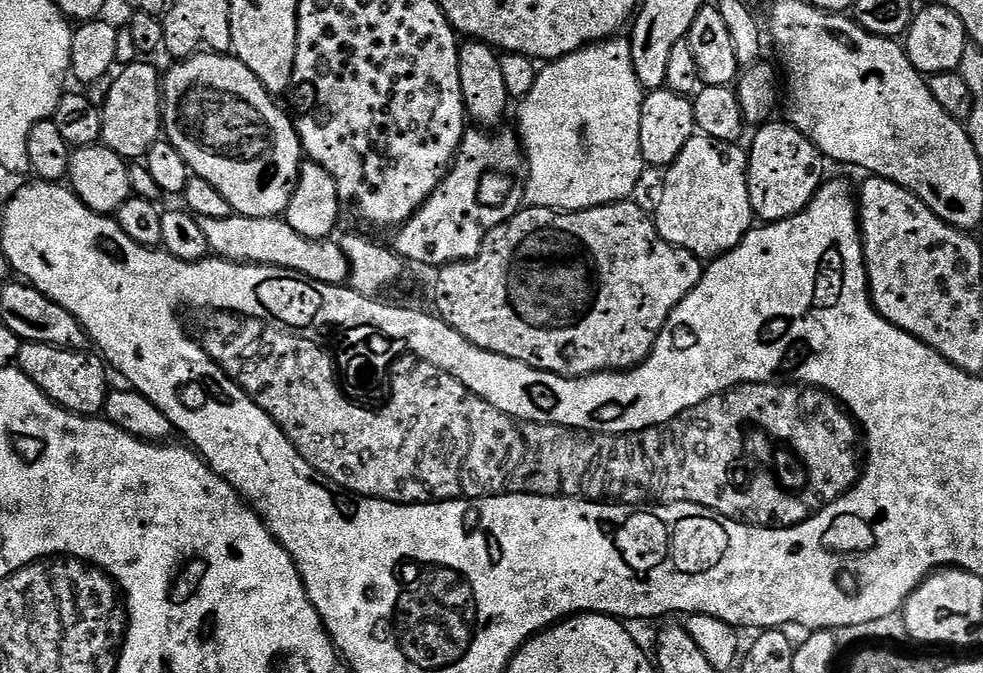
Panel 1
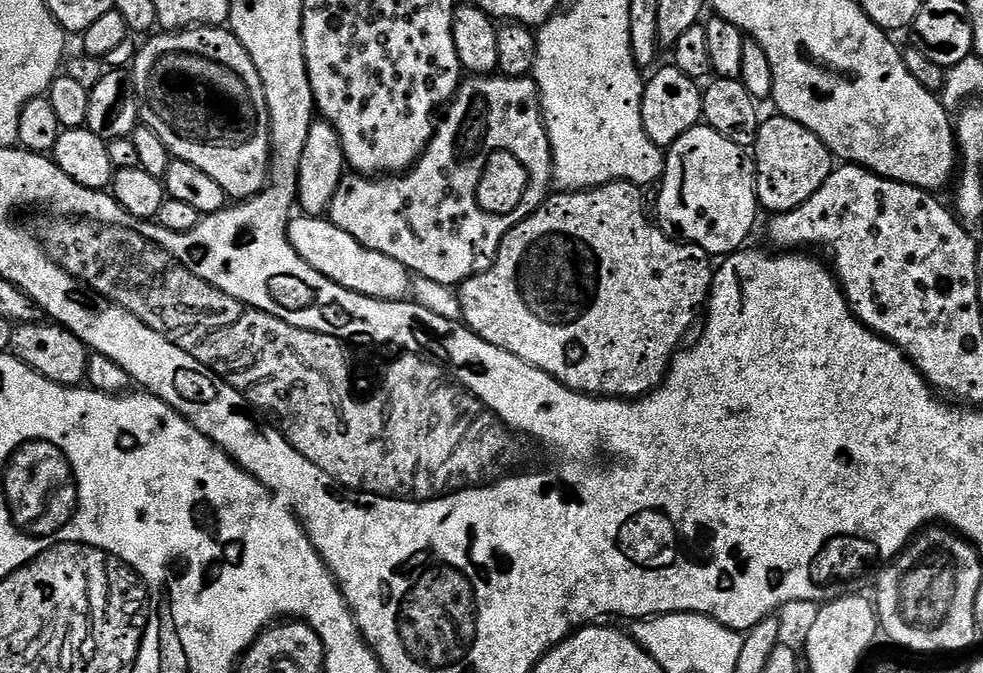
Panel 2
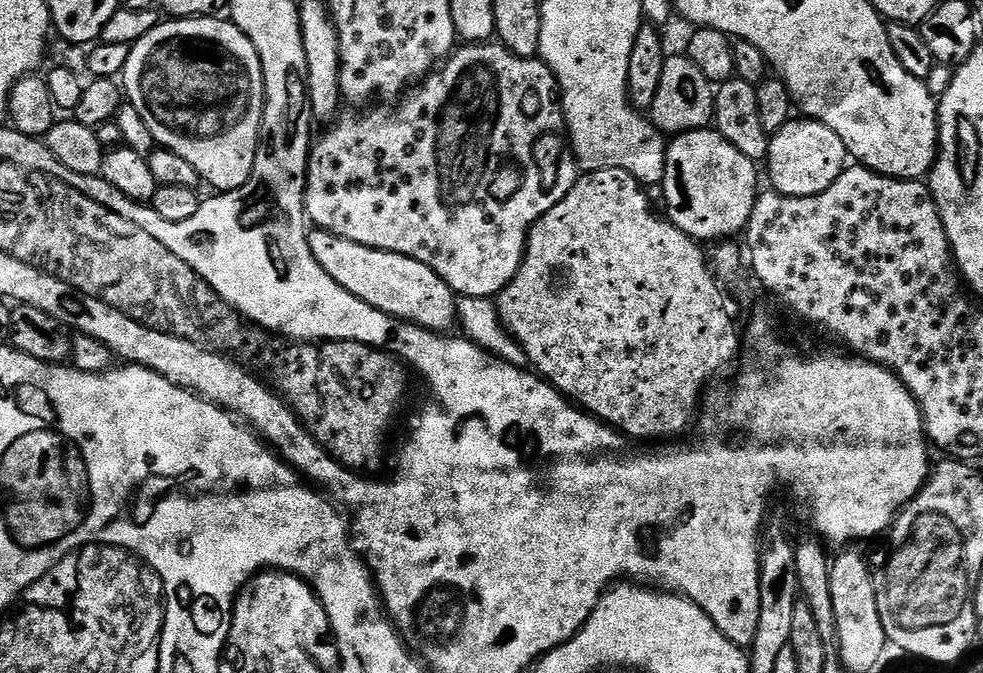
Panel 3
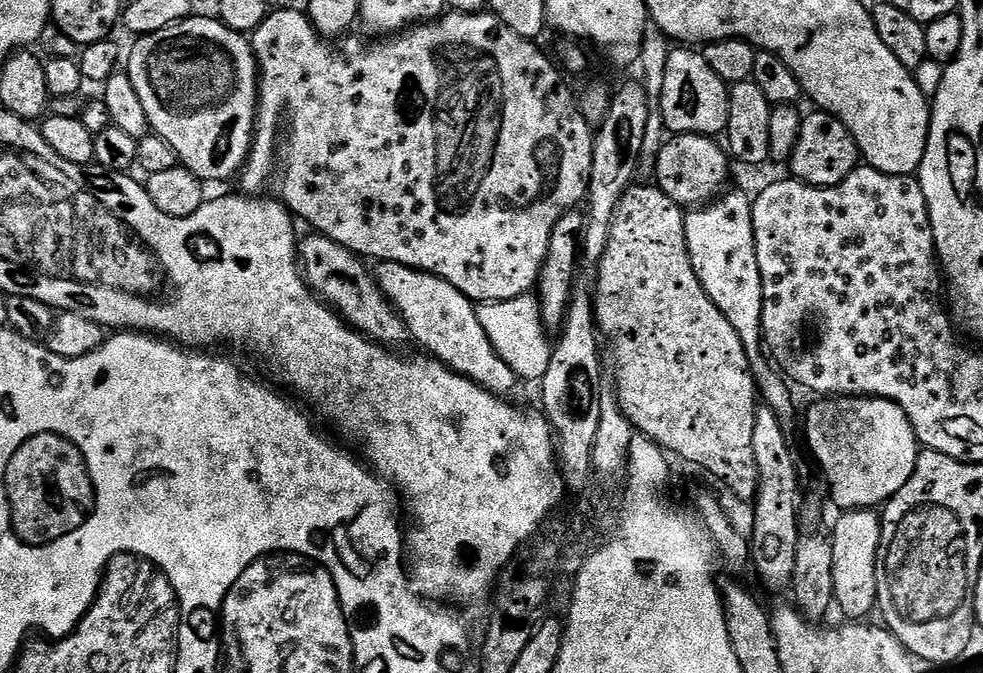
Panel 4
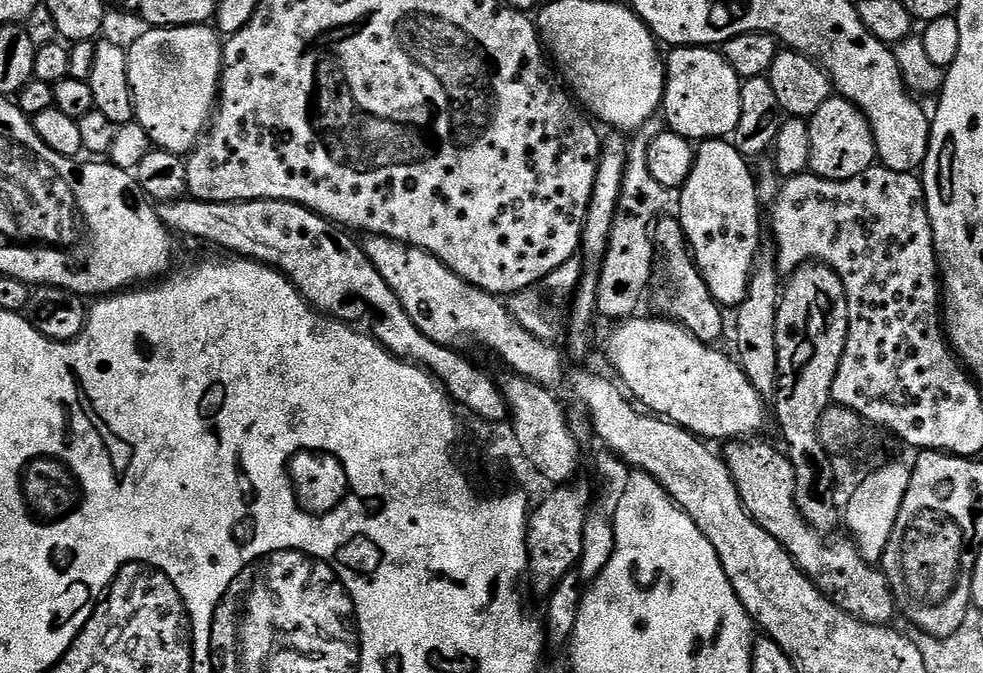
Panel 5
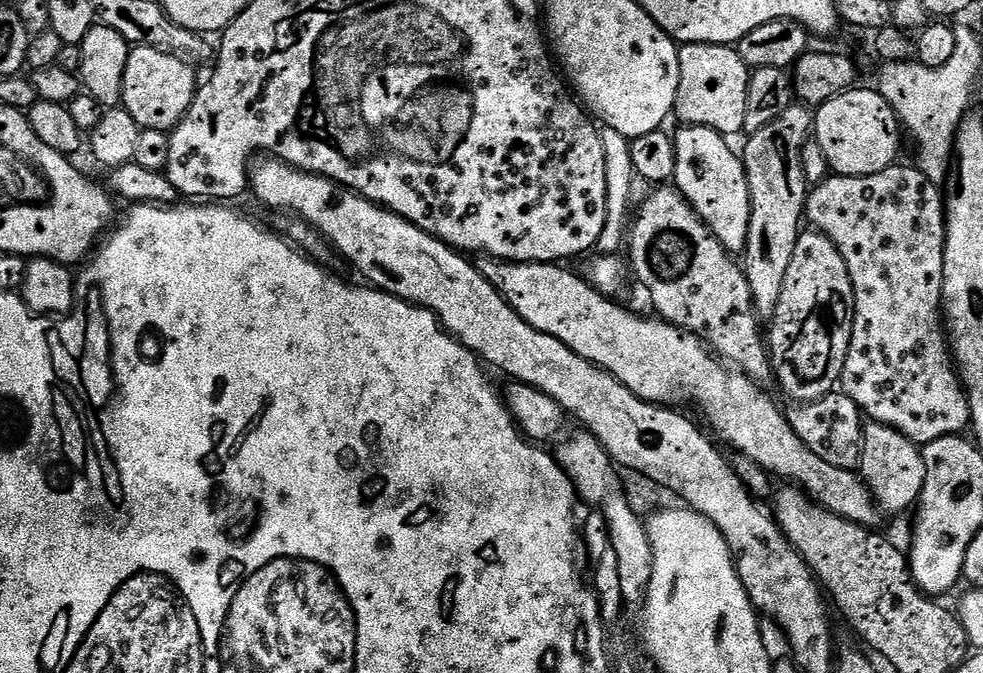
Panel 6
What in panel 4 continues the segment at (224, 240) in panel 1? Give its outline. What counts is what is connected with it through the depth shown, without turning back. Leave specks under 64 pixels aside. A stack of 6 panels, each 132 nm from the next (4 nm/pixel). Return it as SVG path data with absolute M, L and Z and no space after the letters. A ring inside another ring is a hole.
M380 262L375 265L374 277L385 298L396 308L411 335L413 341L420 343L427 355L440 361L444 367L456 372L459 376L464 376L467 380L482 386L487 392L493 392L495 396L511 397L512 391L516 387L521 387L522 381L516 376L514 370L502 362L494 346L490 344L490 338L486 336L486 330L482 330L482 322L478 322L476 304L450 282L442 278L432 276L428 272L419 272L417 268L407 268L398 262Z

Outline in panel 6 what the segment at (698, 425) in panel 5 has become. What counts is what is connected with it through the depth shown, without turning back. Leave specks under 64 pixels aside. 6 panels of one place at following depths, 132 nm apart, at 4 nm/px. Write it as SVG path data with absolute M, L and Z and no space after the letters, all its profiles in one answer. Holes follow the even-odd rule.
M484 258L479 261L478 267L480 273L489 280L495 288L504 295L506 302L511 306L527 322L530 326L534 326L534 330L542 330L546 334L550 334L554 338L558 338L558 342L562 342L570 350L574 350L574 354L578 354L582 358L586 358L590 363L596 364L602 370L606 370L618 382L622 382L622 386L629 388L635 396L642 398L651 404L659 404L661 406L684 406L680 404L694 404L697 403L701 408L703 414L710 420L711 426L735 449L734 452L741 454L748 459L755 461L760 468L765 472L771 474L773 477L781 476L784 482L791 482L793 485L799 486L828 512L834 513L835 516L846 518L855 524L863 524L865 526L876 526L876 523L882 519L882 514L878 509L875 500L872 497L872 492L863 482L863 479L853 469L839 468L834 466L826 458L818 458L818 454L814 454L814 450L810 450L810 446L806 446L802 442L802 438L798 438L798 434L794 434L794 426L790 426L785 409L780 409L766 393L763 392L761 385L753 380L750 376L745 376L743 372L737 370L735 367L729 366L727 363L721 362L710 351L707 344L700 339L694 332L685 332L682 328L677 328L674 324L669 324L667 320L653 318L647 320L644 316L635 316L632 312L627 312L620 304L615 304L615 299L609 298L605 293L599 292L598 289L593 288L591 283L583 275L575 276L574 273L568 269L568 266L561 266L559 263L553 262L550 264L514 264L511 262L501 262L491 258Z

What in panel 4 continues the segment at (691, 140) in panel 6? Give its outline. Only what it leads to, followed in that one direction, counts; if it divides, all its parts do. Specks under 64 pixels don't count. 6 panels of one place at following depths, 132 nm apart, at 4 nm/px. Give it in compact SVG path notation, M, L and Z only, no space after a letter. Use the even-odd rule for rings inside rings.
M732 190L732 193L725 193L712 203L689 211L684 219L684 233L691 265L694 266L707 296L737 331L763 403L774 410L783 433L790 440L795 439L798 426L791 392L793 389L769 358L761 330L762 284L754 242L751 197L742 191Z

